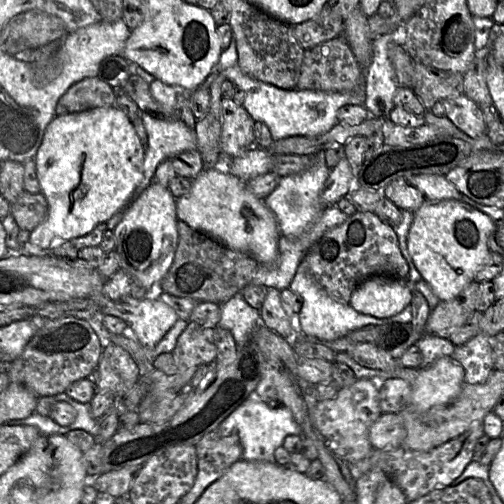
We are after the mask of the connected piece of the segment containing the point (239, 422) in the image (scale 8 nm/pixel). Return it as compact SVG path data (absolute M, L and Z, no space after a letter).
M253 392L219 424L216 431L221 436L239 436L243 446L242 459L275 463L275 449L282 446L282 441L287 435L301 434L301 426L295 421L289 408L271 407L258 399Z

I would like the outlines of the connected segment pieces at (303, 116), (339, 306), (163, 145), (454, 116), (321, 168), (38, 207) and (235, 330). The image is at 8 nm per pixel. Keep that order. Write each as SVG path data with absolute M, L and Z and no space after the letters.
M233 33L230 45L221 51L216 66L219 67L219 73L244 91L245 99L242 106L255 121L267 125L274 141L291 136L320 137L338 122L337 112L340 107L346 104L364 104L364 78L357 90L348 92L282 89L244 74L238 66L237 58L236 38Z
M305 259L299 263L296 273L293 276L289 288L302 297L302 306L298 313L301 326L301 333L307 336L316 337L323 341L333 341L345 337L349 332L363 328L368 325L382 325L391 322L410 323L410 304L400 313L387 317L375 318L354 310L349 304L334 300L328 293L314 280Z
M148 112L141 113L142 122L147 132L147 144L145 146L145 155L143 163L143 179L136 187L127 204L122 206L107 222L106 226L109 230L117 226L122 220L127 209L132 202L154 181L154 176L158 165L165 159L171 159L177 154L197 148L196 136L194 130L187 126L183 121L178 119L169 119L152 115Z
M464 93L441 100L445 115L465 134L477 138L487 133L481 108Z
M324 150L313 155L312 164L303 172L281 177L274 191L263 198L266 206L277 220L280 236L298 236L305 231L324 209L320 193L329 175L324 158Z
M24 191L10 204L10 214L20 230L32 232L48 215L48 202L42 193L32 194Z
M241 293L221 305L220 328L231 332L237 347L244 345L250 337L252 330L262 325L260 310L251 307Z

